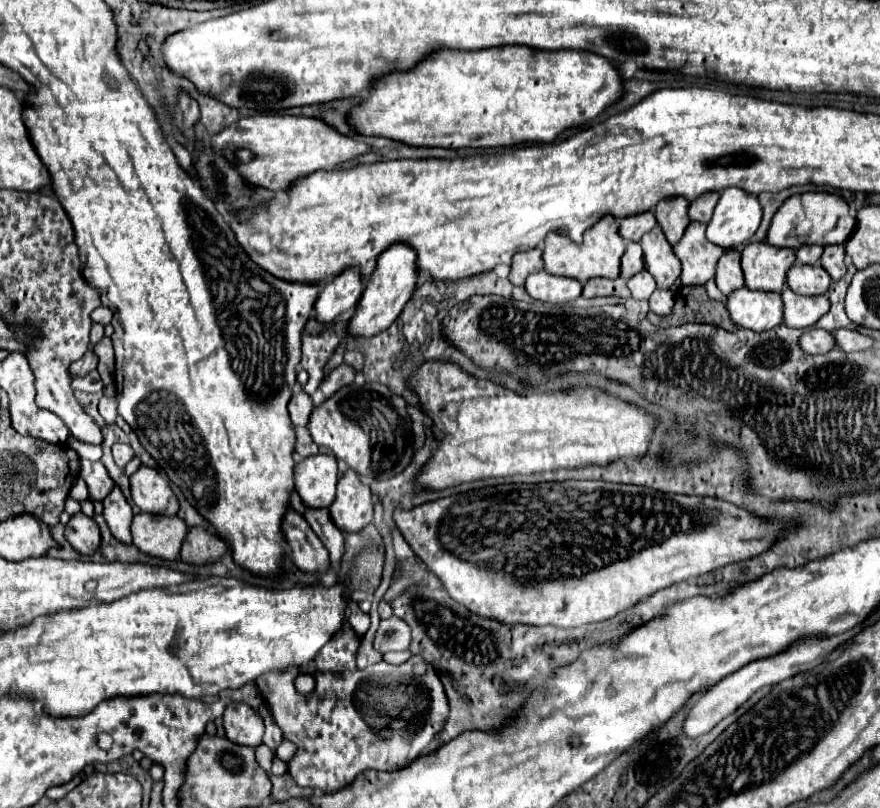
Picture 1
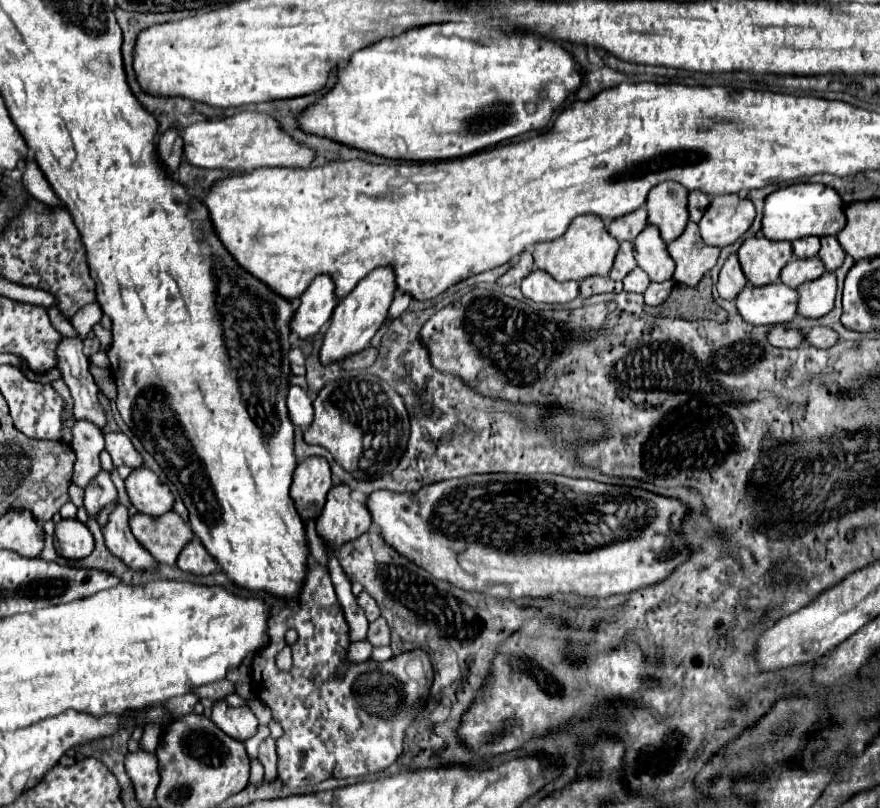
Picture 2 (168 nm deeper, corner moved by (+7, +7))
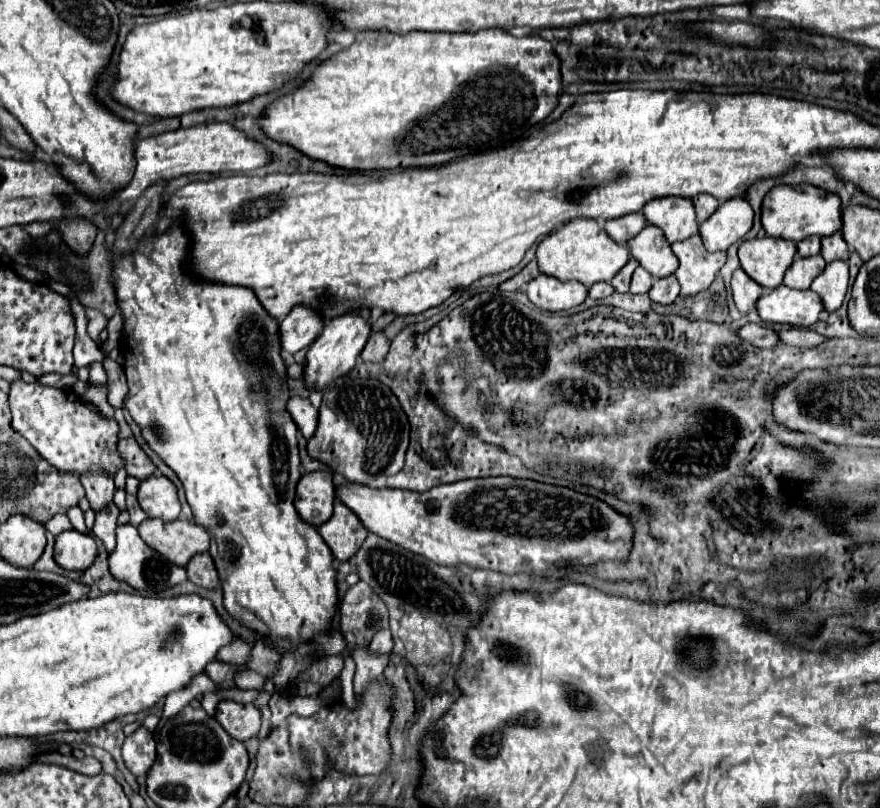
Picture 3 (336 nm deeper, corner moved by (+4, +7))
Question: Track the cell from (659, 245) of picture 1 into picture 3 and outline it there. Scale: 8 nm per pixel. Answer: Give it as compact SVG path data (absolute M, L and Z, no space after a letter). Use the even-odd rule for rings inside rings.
M648 224L626 244L638 264L646 268L654 278L666 278L676 272L678 260L670 250L670 242L664 238L660 228Z

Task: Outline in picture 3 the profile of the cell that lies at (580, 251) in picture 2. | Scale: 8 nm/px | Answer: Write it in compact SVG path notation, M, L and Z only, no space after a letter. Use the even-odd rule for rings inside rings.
M576 218L564 224L560 230L546 236L536 250L536 260L542 274L554 276L560 282L578 280L586 288L596 282L610 282L616 272L630 260L630 252L616 244L598 224L590 218Z

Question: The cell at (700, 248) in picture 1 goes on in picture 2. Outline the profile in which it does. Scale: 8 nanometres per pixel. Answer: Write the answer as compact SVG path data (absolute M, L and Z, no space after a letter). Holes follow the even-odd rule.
M689 222L685 232L673 240L669 246L669 254L675 260L675 274L673 278L677 282L683 282L687 286L695 286L705 272L709 272L719 258L719 248L707 246L701 236L697 224Z

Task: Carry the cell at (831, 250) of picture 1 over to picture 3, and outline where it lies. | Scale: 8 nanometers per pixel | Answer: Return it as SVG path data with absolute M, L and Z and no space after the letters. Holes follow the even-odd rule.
M836 232L832 236L822 236L822 256L826 262L830 260L848 260L848 244L842 238L842 232Z

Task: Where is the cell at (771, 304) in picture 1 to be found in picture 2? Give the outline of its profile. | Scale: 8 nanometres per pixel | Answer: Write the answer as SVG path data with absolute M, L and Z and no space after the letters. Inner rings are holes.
M781 282L767 286L747 284L735 298L737 312L749 324L783 324L797 316L797 292Z

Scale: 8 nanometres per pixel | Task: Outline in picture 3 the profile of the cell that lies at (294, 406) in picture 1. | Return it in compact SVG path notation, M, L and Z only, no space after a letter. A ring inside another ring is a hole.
M292 396L286 408L298 430L304 434L304 438L310 438L318 424L318 410L308 402L308 398L298 398L298 396Z

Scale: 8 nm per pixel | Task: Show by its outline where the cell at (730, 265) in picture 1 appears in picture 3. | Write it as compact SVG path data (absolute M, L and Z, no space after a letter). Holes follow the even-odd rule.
M738 268L734 272L732 294L734 294L734 302L742 314L748 314L750 310L754 310L762 292L764 292L764 288L760 284L756 284L750 276L746 276L746 272L742 268Z

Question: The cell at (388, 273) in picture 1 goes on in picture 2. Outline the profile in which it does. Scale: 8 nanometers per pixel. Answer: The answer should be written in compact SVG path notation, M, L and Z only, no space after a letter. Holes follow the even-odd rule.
M381 266L371 270L363 280L359 280L359 284L345 296L341 298L341 302L337 304L333 318L331 318L331 326L323 338L323 346L321 346L321 362L341 362L343 358L361 352L369 346L369 340L375 336L375 332L381 328L381 324L387 318L387 310L393 302L397 284L395 284L395 274L391 266Z

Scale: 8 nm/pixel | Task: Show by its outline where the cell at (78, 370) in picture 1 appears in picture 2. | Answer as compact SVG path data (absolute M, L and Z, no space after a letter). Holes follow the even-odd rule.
M63 338L57 346L57 370L61 372L61 380L69 386L71 396L75 400L75 418L85 418L93 424L97 424L99 428L105 426L105 412L97 402L97 386L93 382L93 376L89 372L89 358L83 354L83 342L79 338Z

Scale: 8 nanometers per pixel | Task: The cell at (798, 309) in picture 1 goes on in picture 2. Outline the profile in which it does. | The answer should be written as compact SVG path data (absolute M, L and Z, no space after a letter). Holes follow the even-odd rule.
M825 272L821 278L813 282L805 282L795 288L799 298L797 298L797 314L805 318L821 318L833 308L835 300L835 274Z

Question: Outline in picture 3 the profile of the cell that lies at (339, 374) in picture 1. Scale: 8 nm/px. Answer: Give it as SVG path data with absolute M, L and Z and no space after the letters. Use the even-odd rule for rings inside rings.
M380 330L380 332L372 332L364 350L360 352L360 358L364 362L382 362L388 354L388 348L390 348L390 340L386 338L386 334Z

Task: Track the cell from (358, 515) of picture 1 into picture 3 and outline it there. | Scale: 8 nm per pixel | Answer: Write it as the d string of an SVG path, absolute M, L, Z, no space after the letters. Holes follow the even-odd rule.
M340 500L334 502L332 518L326 524L322 524L318 532L330 546L336 560L340 562L350 560L358 552L368 534L358 516L350 508L346 508Z

